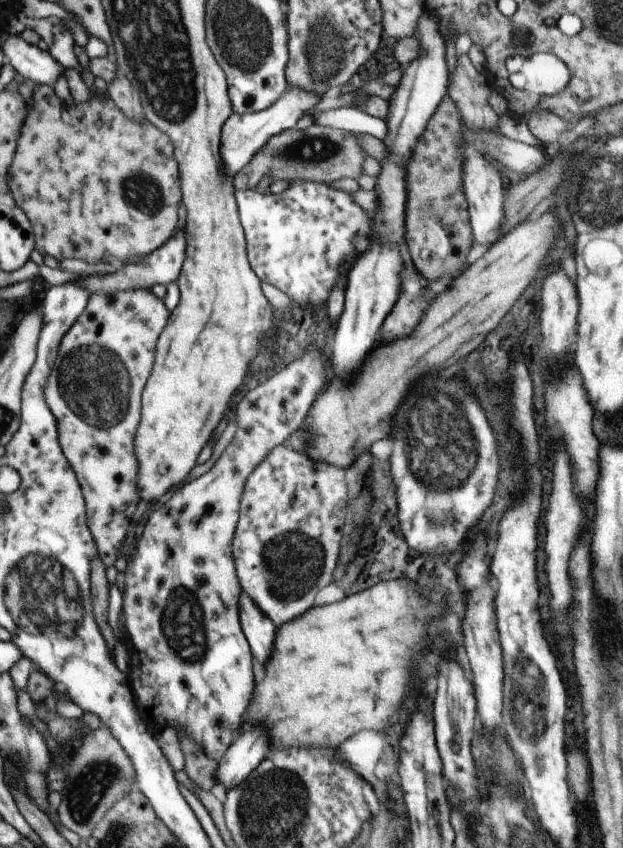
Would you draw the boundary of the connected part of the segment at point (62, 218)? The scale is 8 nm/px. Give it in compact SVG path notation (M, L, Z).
M33 83L31 85L33 87L32 99L28 102L24 100L27 113L20 129L17 149L7 172L11 195L14 197L15 203L26 213L33 228L35 248L44 256L47 254L54 256L59 262L65 258L76 258L76 260L84 260L88 263L106 262L106 264L113 264L116 260L120 260L122 263L126 260L134 261L135 258L147 256L160 248L172 236L176 224L178 224L178 206L182 202L183 195L178 161L174 156L174 147L170 137L158 130L148 119L137 121L128 118L107 95L108 91L102 92L91 86L92 96L89 100L84 102L74 100L67 105L54 93L54 86Z

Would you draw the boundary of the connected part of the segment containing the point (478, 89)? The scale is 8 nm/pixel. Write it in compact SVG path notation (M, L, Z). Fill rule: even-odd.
M460 55L451 74L447 94L458 107L466 129L500 132L500 117L488 103L492 91L486 76L476 70L468 55Z

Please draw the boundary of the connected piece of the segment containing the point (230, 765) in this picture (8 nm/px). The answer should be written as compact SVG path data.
M242 726L240 736L228 748L220 762L217 762L217 782L226 788L227 792L244 782L256 768L258 762L266 758L268 738L260 728Z

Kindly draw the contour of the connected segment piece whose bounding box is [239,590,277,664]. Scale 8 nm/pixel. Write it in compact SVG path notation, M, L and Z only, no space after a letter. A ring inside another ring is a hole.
M247 592L240 593L239 615L242 630L249 642L252 654L260 664L266 664L268 654L272 652L274 637L277 631L275 624L263 613L254 599Z

